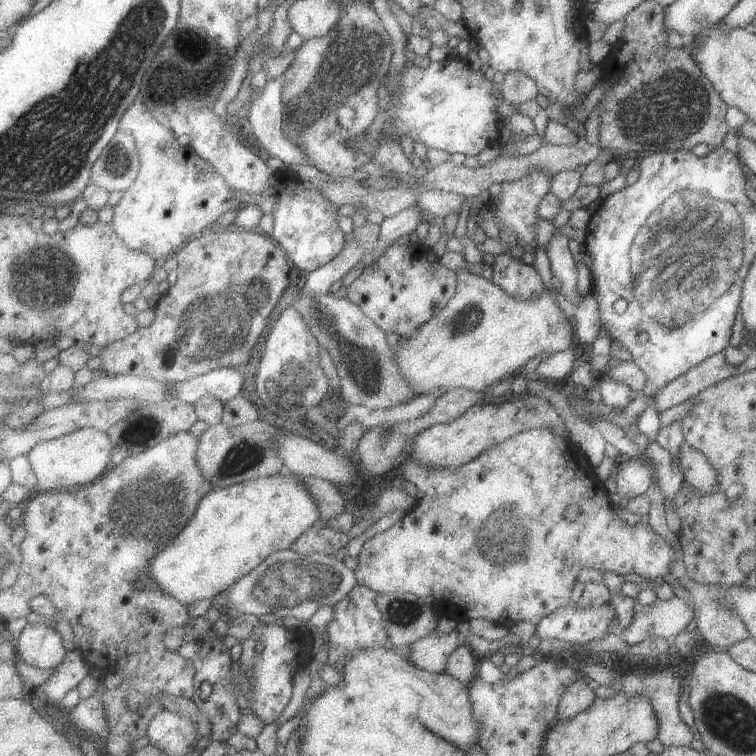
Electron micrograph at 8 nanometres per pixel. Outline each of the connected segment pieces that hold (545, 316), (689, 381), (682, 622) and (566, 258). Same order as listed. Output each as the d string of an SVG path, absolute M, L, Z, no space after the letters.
M459 269L459 289L454 300L426 326L418 330L416 336L404 336L396 346L396 358L402 374L414 386L418 397L433 391L465 388L469 391L490 390L492 384L513 379L526 366L529 360L544 352L570 349L575 334L574 319L569 318L558 306L554 290L544 289L544 294L532 300L518 300L493 280Z
M724 351L706 358L702 364L690 368L686 374L681 374L662 386L654 394L654 404L660 415L664 410L678 406L685 400L700 394L702 390L716 386L718 382L735 374L734 365L728 365Z
M678 597L667 601L656 599L650 605L638 604L634 610L636 613L632 624L617 632L629 646L657 637L672 641L695 619L694 610L686 604L684 598Z
M558 232L545 247L554 277L562 282L559 292L575 306L582 302L578 292L578 268L572 252L568 248L569 237Z

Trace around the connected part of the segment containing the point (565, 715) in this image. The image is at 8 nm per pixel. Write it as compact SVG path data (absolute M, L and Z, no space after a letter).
M582 679L574 680L564 696L561 696L558 704L558 720L570 720L574 716L578 716L582 711L590 708L596 700L594 690Z

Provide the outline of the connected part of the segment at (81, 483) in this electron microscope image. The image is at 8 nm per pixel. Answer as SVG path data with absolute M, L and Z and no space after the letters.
M86 427L76 432L43 442L29 454L39 478L38 492L54 493L92 485L112 466L112 454L117 444L106 431Z

